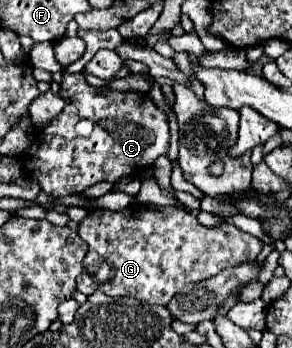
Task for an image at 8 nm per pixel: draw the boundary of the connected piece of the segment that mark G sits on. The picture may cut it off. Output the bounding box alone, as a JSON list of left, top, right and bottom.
[78,204,262,304]

